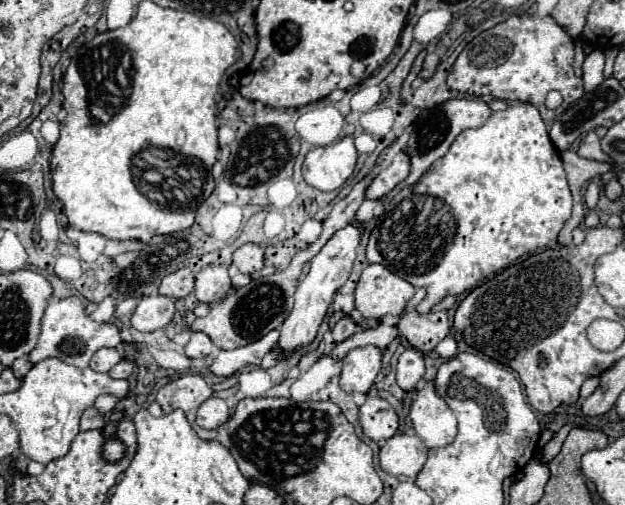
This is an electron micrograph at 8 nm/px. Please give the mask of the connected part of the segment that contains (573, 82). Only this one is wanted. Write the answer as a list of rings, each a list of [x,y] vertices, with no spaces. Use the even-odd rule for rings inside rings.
[[[511,16],[505,22],[475,36],[455,60],[447,86],[469,96],[493,96],[509,102],[533,104],[545,122],[559,118],[575,100],[583,96],[583,80],[573,72],[575,44],[551,16]],[[557,90],[563,96],[563,104],[557,110],[545,108],[547,92]]]

